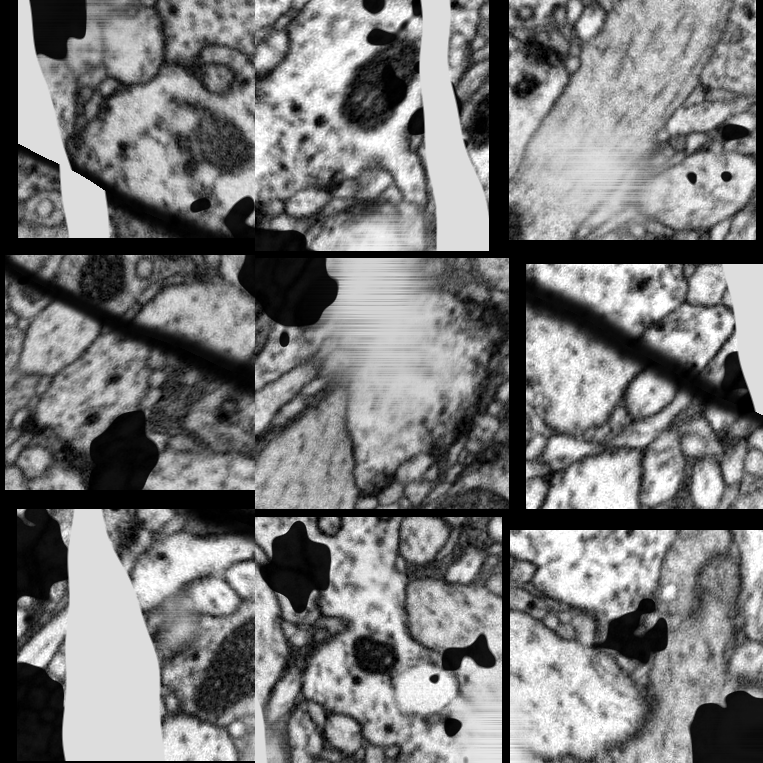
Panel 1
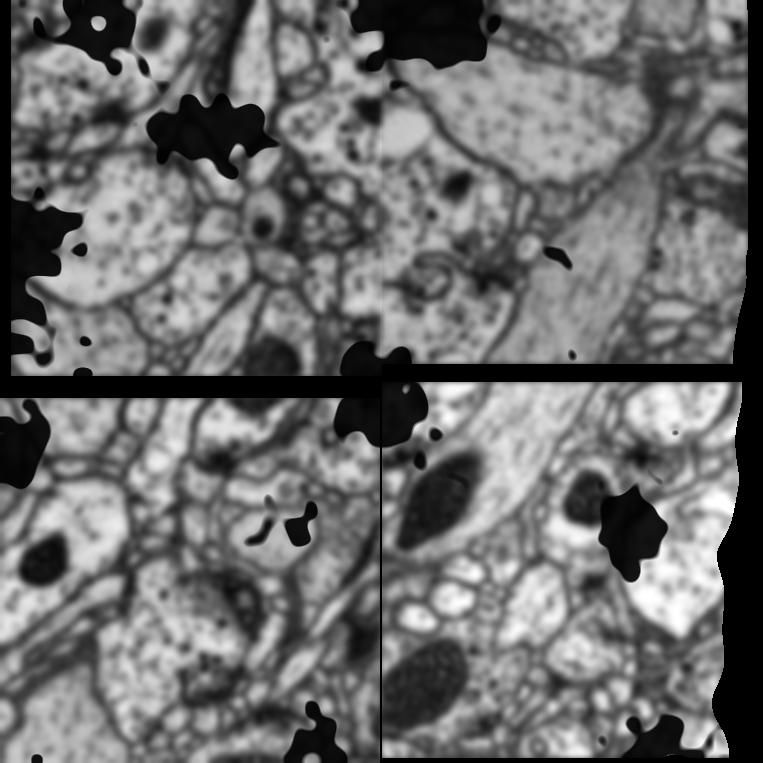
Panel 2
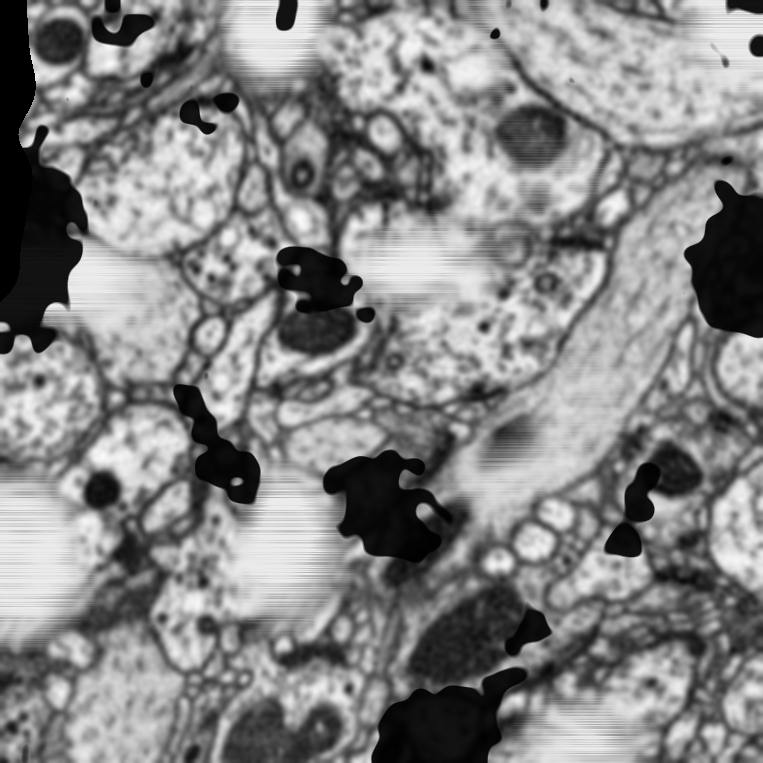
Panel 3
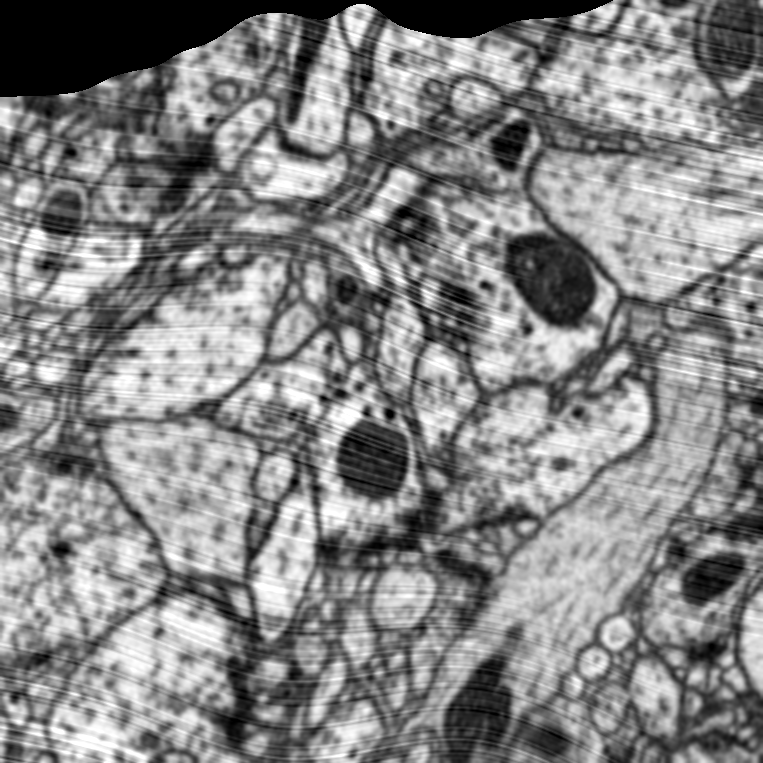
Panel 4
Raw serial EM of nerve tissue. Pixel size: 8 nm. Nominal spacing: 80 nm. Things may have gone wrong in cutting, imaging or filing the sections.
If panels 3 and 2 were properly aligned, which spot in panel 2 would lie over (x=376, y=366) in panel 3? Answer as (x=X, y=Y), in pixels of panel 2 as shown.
(x=314, y=438)

